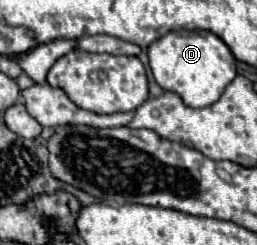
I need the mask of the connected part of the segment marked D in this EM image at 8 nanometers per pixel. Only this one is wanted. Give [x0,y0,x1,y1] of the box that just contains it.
[148,30,236,108]

